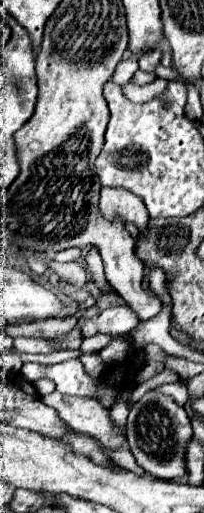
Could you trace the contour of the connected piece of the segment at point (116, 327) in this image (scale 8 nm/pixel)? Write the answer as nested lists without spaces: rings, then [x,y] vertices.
[[[111,306],[97,316],[85,320],[81,324],[83,338],[95,336],[95,334],[107,334],[107,336],[123,336],[129,330],[133,330],[139,324],[137,314],[129,306]]]

